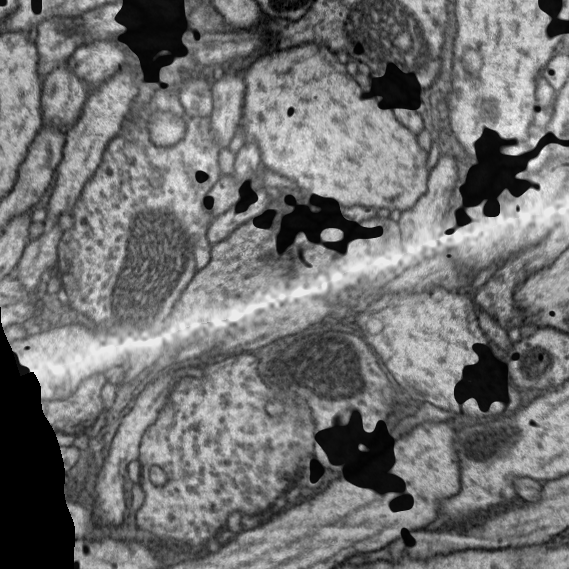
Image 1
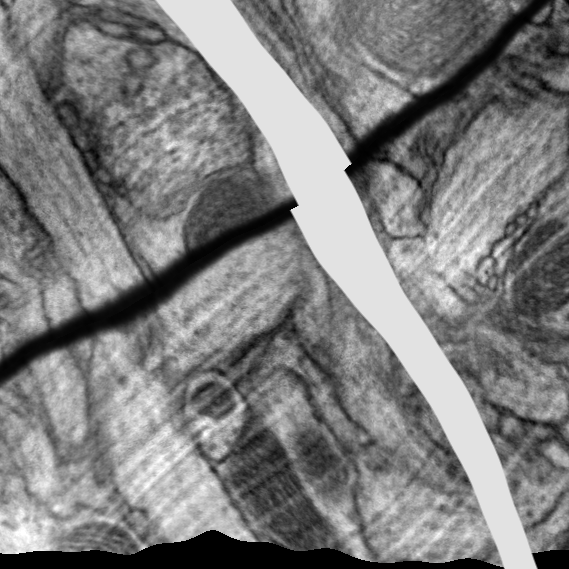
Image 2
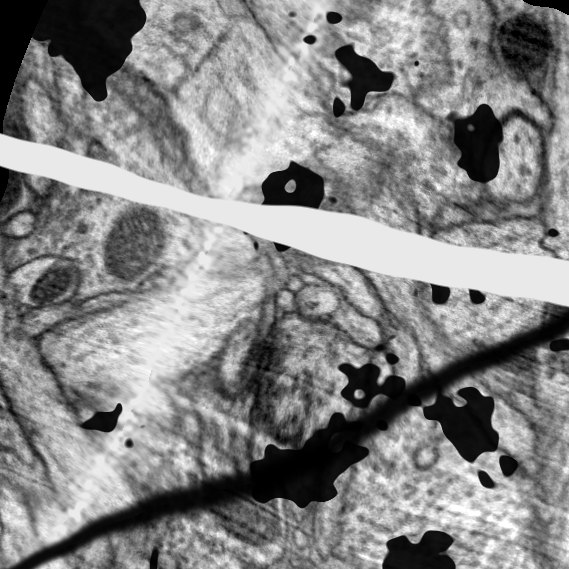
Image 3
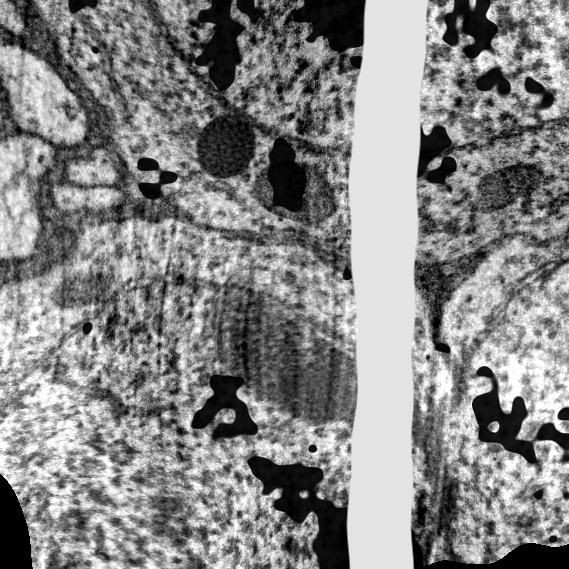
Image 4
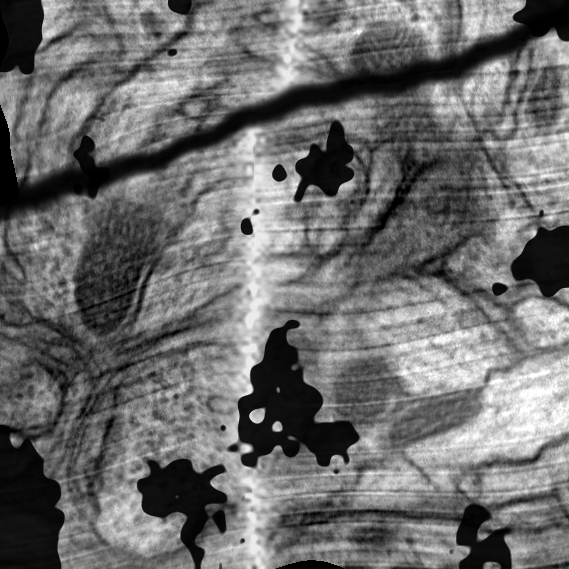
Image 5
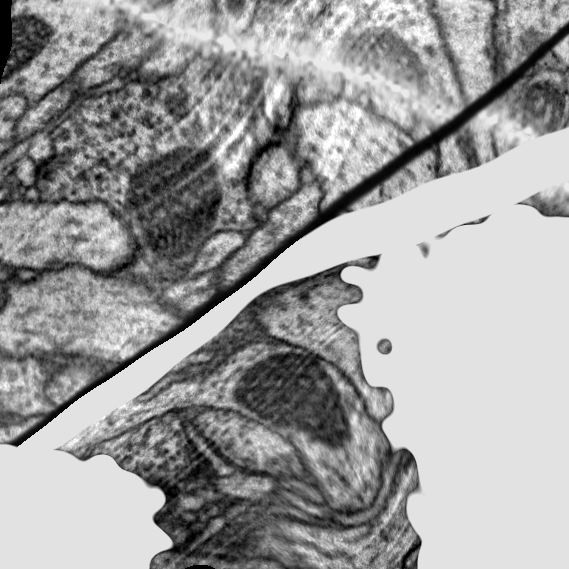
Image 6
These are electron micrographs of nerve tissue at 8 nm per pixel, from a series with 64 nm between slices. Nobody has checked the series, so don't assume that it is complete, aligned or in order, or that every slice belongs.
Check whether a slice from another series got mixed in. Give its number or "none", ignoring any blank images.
4

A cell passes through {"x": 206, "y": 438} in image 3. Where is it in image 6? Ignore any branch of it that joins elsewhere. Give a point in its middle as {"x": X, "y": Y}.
{"x": 276, "y": 173}

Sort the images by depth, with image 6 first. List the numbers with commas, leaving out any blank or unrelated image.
6, 2, 1, 5, 3

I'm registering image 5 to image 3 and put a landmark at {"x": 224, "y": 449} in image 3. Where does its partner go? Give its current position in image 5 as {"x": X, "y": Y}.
{"x": 191, "y": 168}

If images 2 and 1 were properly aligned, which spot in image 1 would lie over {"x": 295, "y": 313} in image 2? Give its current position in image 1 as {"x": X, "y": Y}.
{"x": 457, "y": 284}

